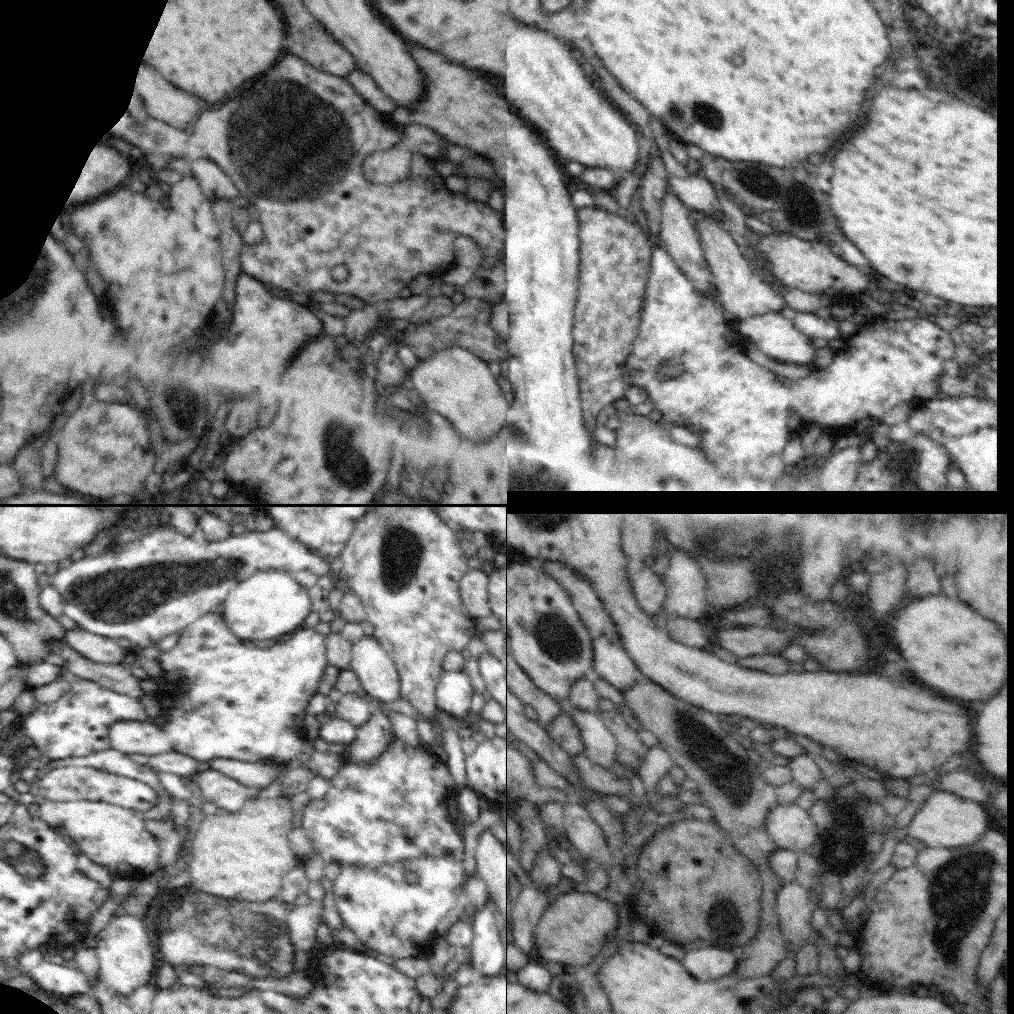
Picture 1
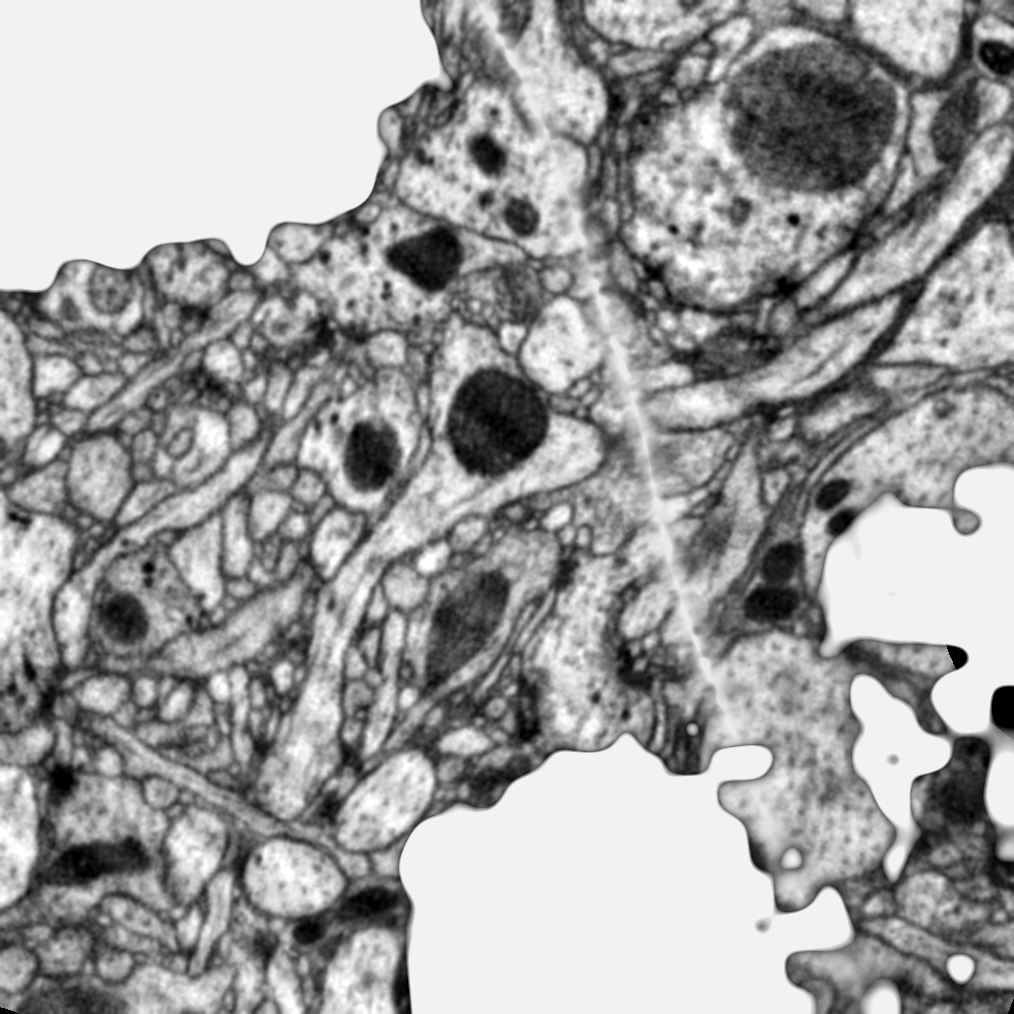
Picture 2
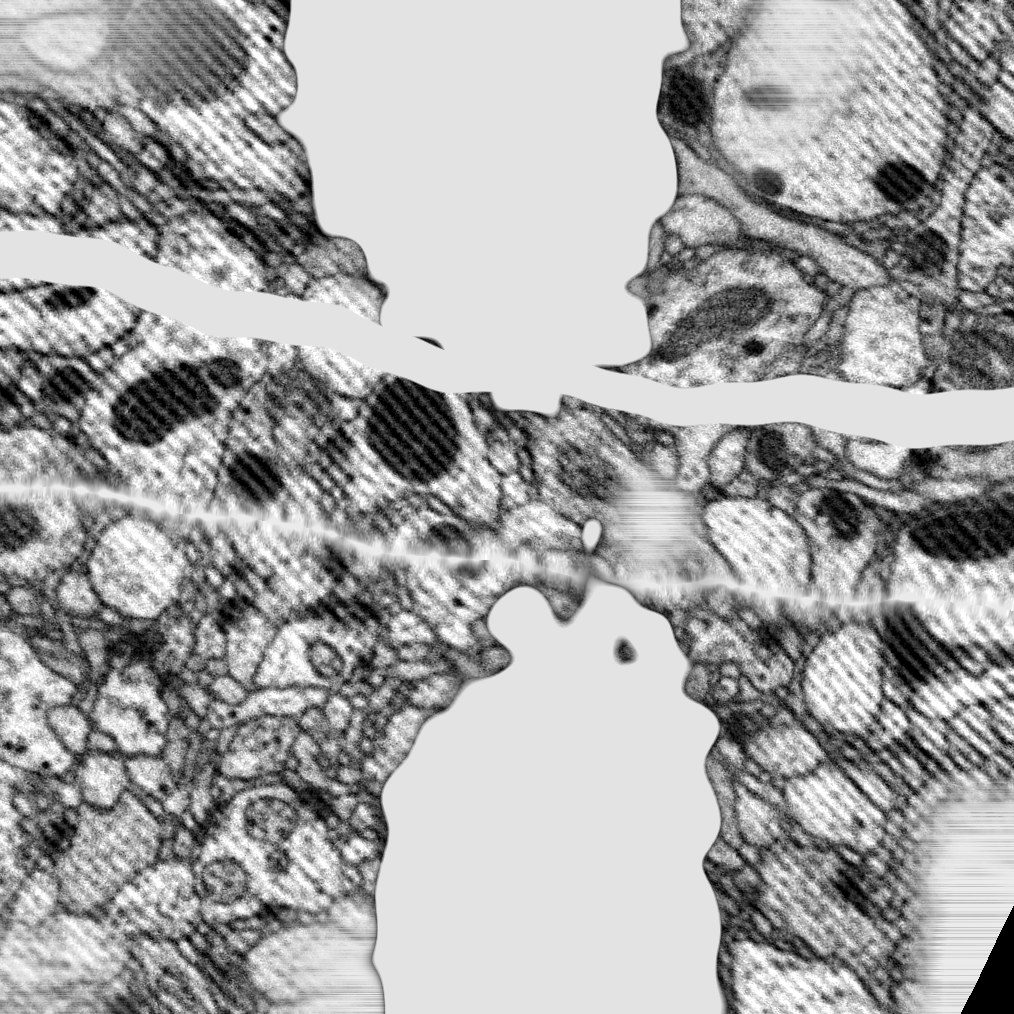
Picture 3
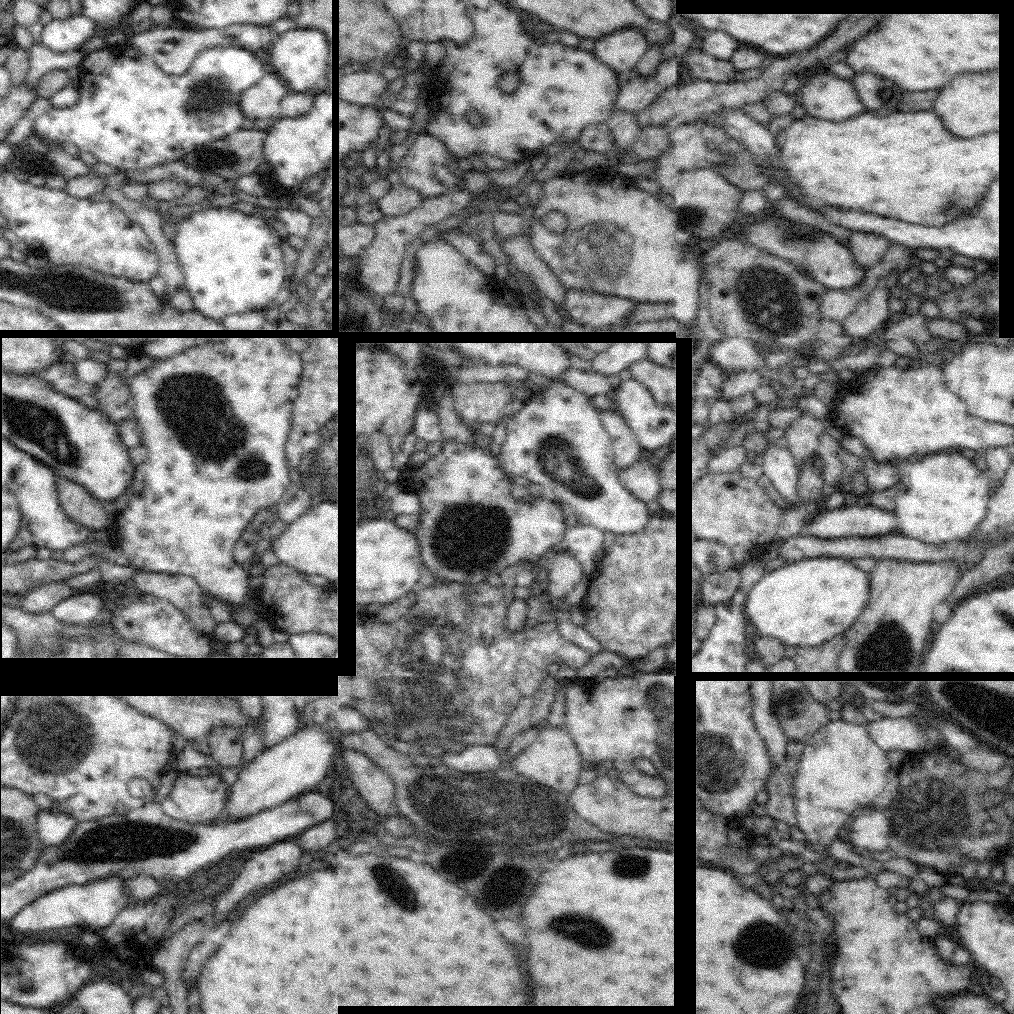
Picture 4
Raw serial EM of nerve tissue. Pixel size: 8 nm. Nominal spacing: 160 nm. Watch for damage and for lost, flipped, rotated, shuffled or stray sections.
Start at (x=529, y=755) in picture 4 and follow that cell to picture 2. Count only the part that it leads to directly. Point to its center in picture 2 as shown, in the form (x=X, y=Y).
(x=642, y=614)

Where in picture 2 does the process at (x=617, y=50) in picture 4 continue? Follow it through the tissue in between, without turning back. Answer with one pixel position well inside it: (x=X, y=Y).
(x=53, y=373)

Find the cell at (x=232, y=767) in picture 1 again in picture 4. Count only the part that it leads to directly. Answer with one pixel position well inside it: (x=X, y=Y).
(x=364, y=87)

